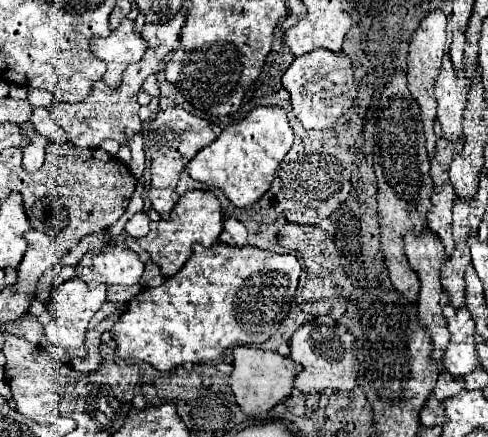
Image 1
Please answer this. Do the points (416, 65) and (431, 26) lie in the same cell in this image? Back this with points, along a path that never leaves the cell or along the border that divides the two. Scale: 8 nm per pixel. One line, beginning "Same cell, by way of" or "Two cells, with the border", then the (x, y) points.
Same cell, by way of (416, 63)

